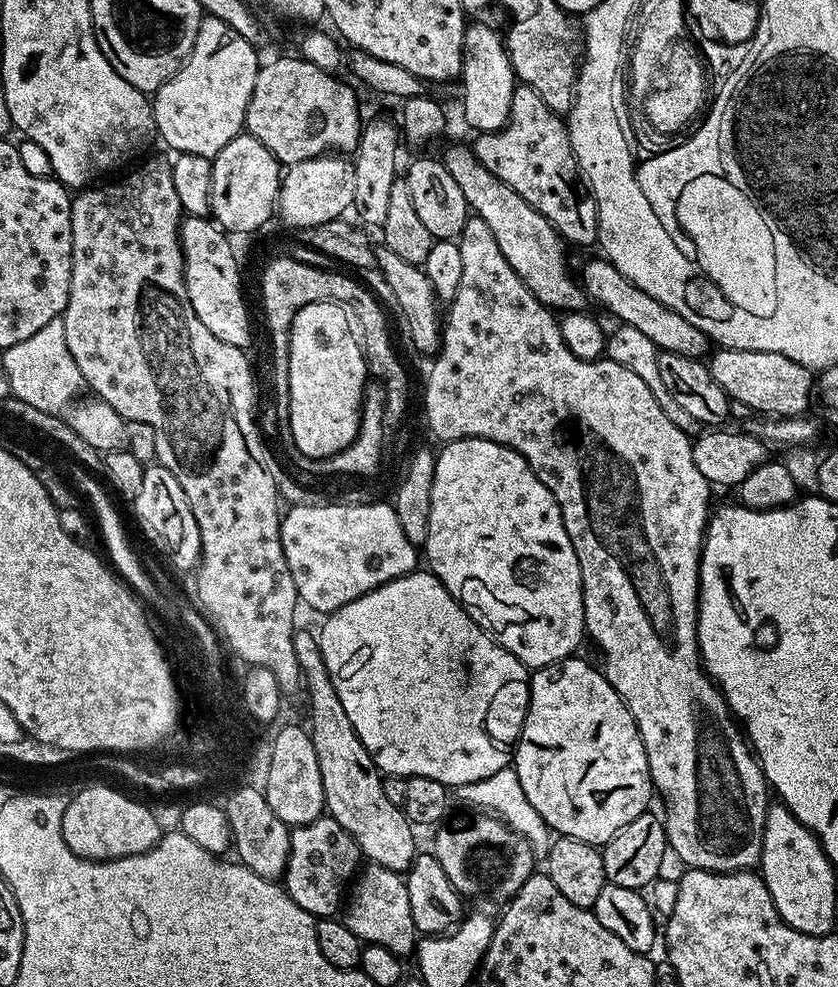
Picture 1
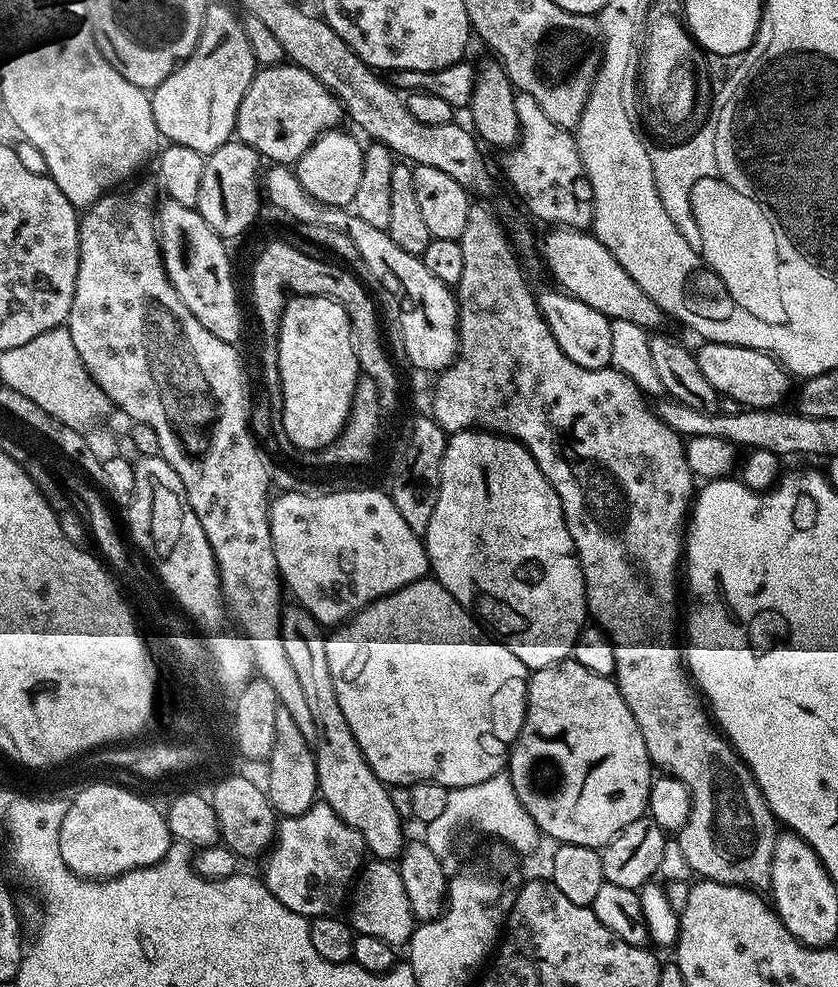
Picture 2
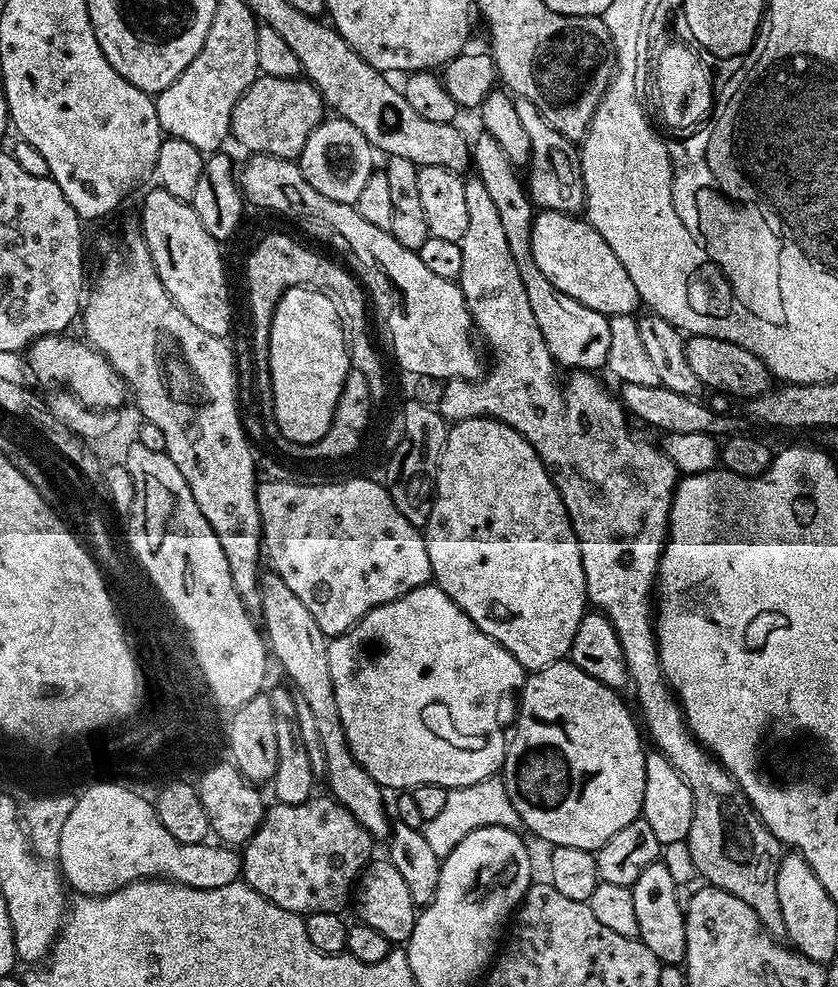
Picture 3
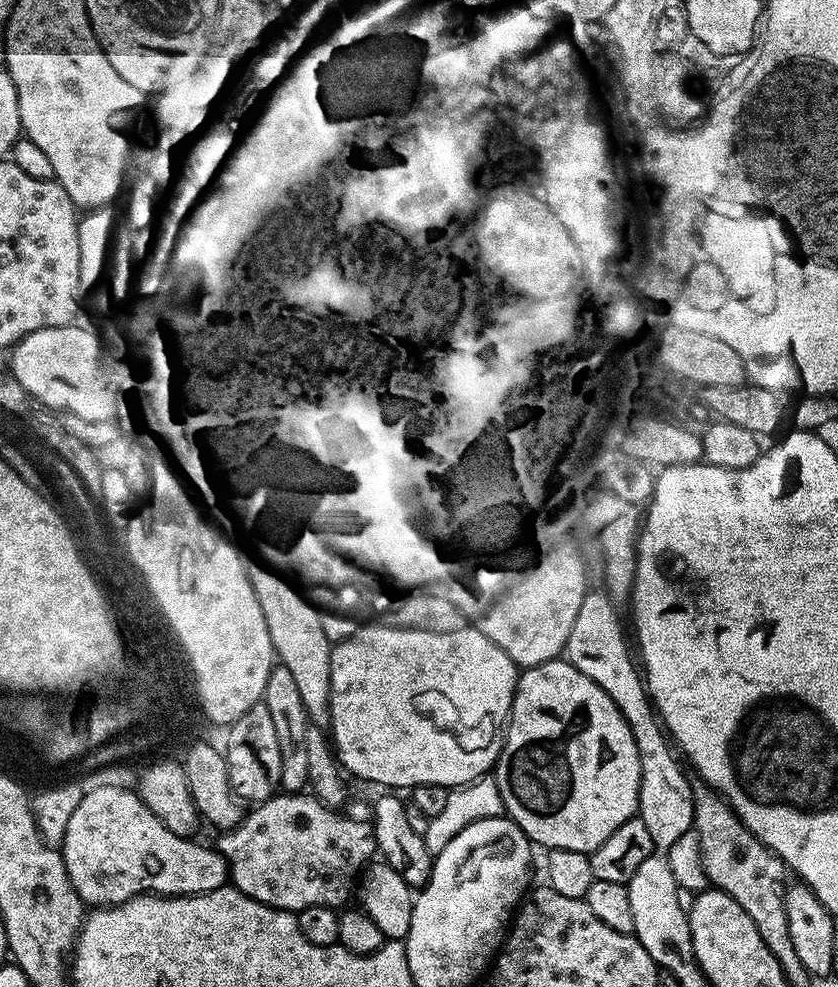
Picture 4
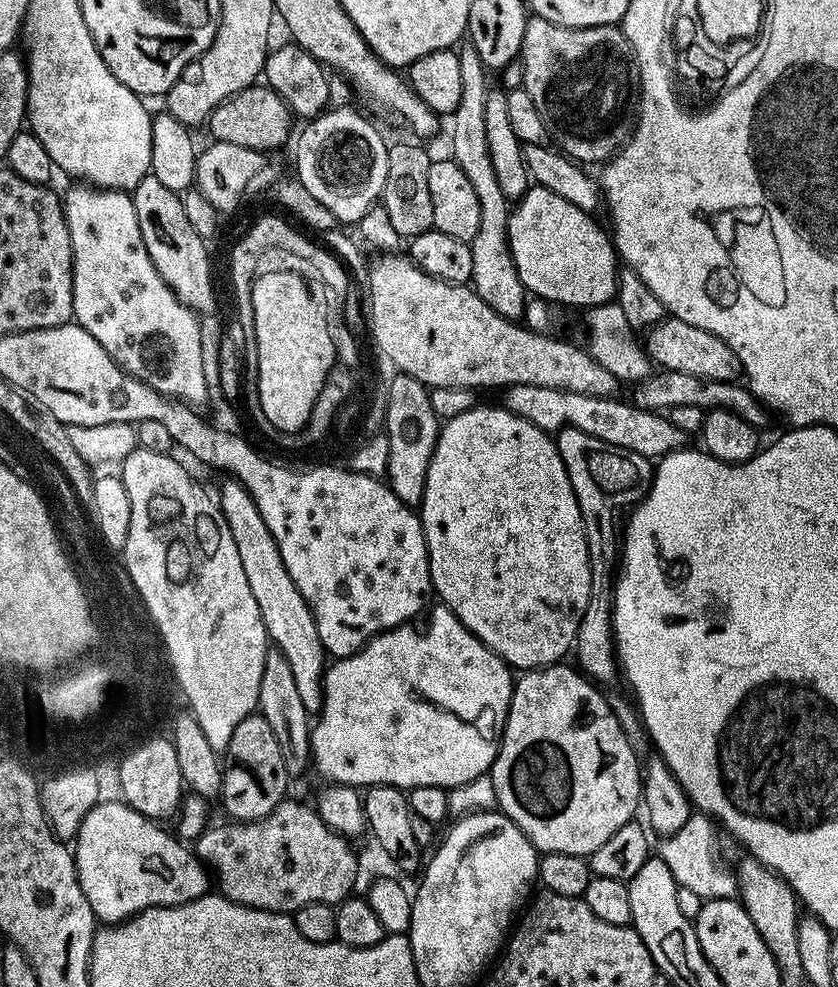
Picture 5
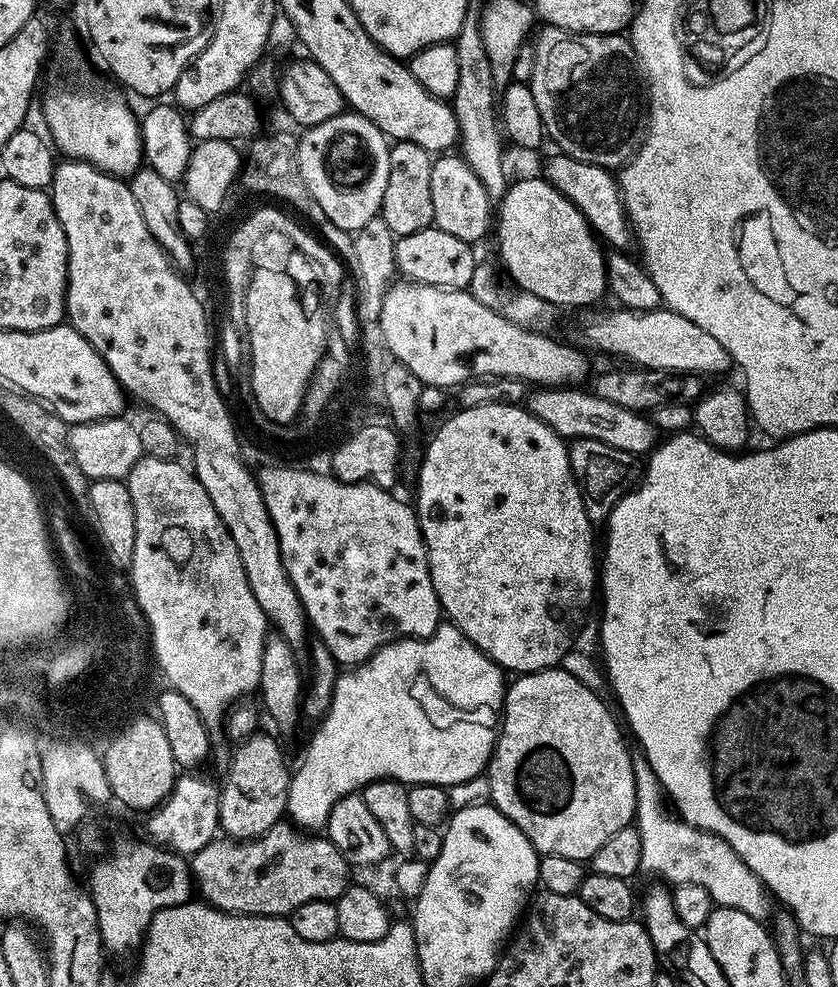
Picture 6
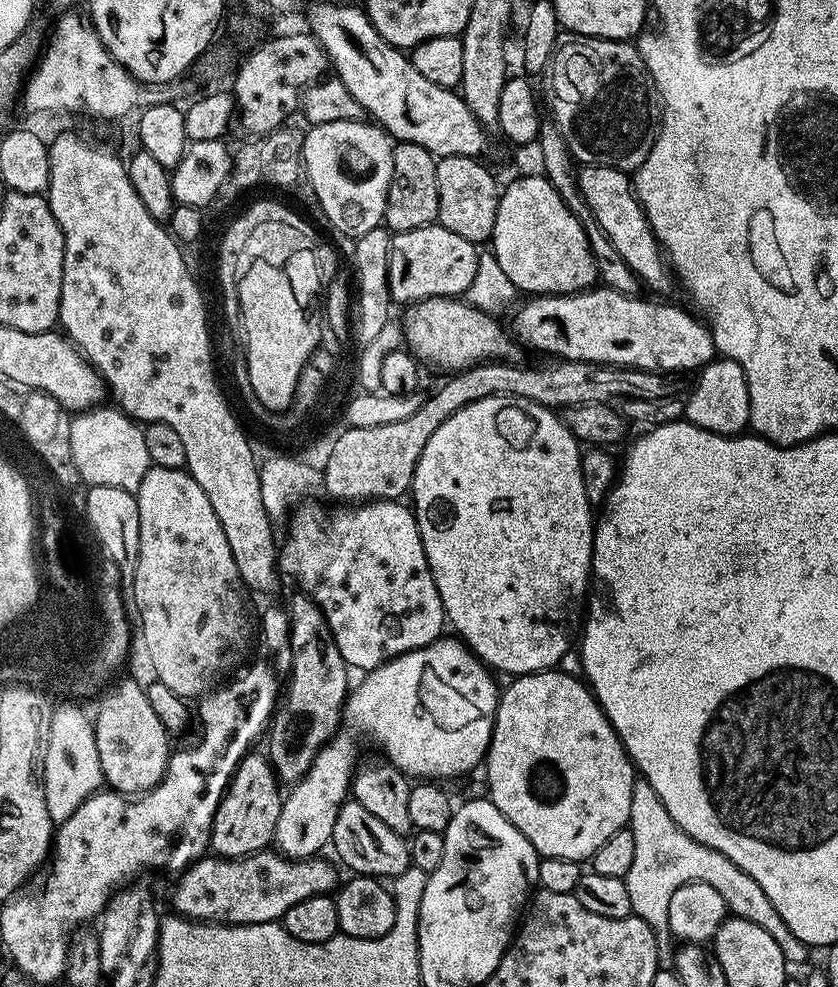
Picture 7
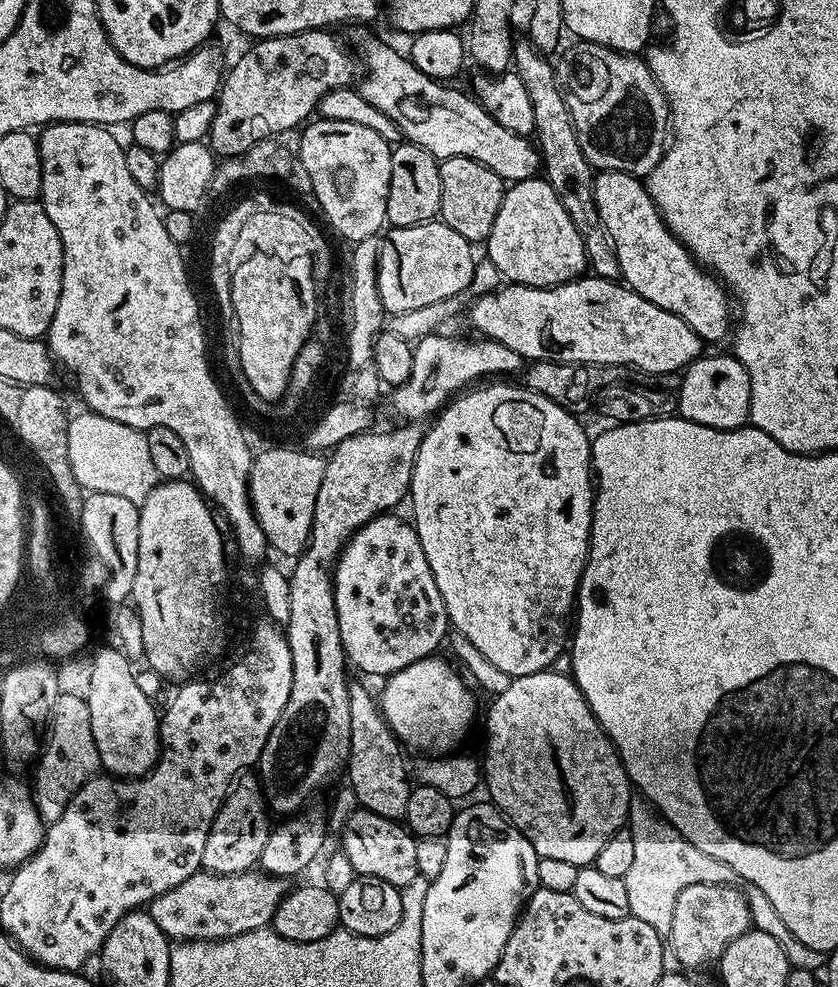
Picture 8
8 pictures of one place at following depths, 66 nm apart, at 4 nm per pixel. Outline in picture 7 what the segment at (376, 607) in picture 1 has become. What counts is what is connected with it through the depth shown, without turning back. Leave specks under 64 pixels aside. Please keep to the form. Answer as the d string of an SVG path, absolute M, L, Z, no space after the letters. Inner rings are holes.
M448 639L435 640L425 648L387 660L367 673L364 681L349 691L344 702L343 727L377 740L381 750L388 755L385 756L387 763L402 770L409 778L440 778L436 776L460 776L463 772L472 772L485 763L492 741L501 694L501 689L496 688L497 677L463 640ZM345 734L332 737L327 748L317 754L307 775L291 787L292 792L283 797L284 805L278 814L274 837L275 851L290 860L310 860L329 847L334 834L338 810L349 799L352 777L356 775L356 744Z

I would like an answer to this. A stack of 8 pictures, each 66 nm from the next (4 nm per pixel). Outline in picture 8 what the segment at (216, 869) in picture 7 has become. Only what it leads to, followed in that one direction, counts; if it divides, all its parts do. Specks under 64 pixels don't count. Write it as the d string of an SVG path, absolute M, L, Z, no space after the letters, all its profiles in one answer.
M203 870L195 872L186 882L178 882L174 890L166 890L166 894L156 897L150 905L154 922L169 941L181 940L228 940L232 936L246 936L267 929L274 918L274 910L278 910L278 902L290 890L285 877L272 876L263 870L239 872L238 874L214 874Z

